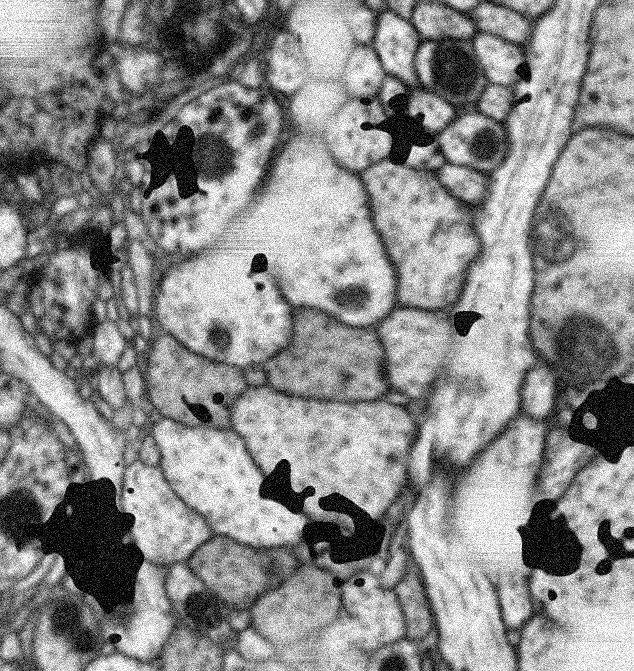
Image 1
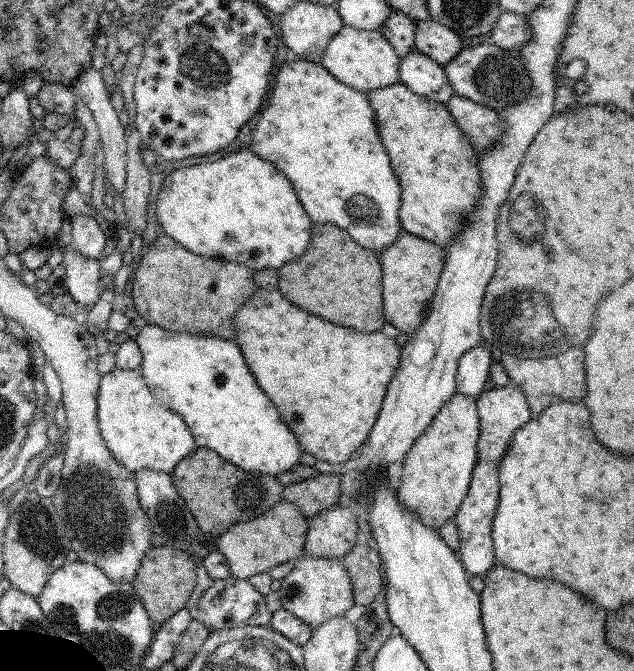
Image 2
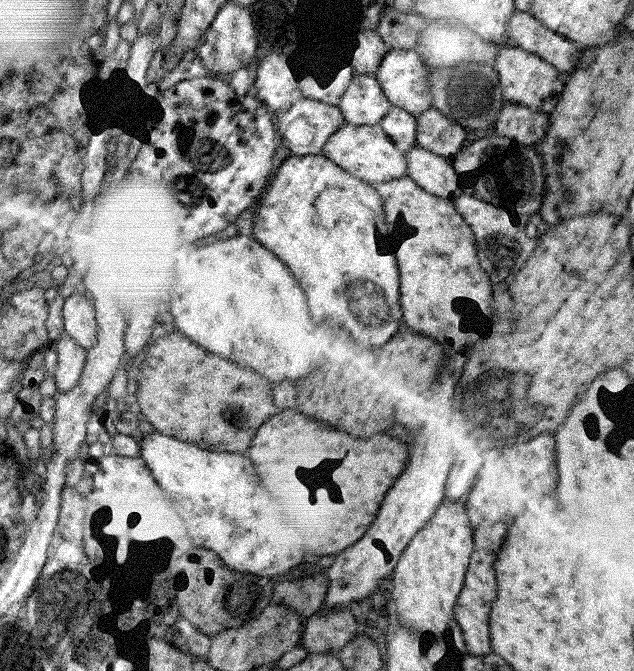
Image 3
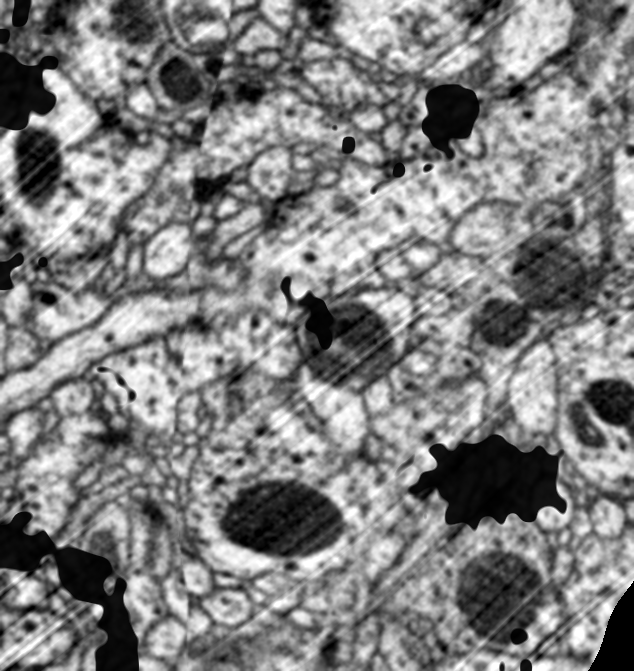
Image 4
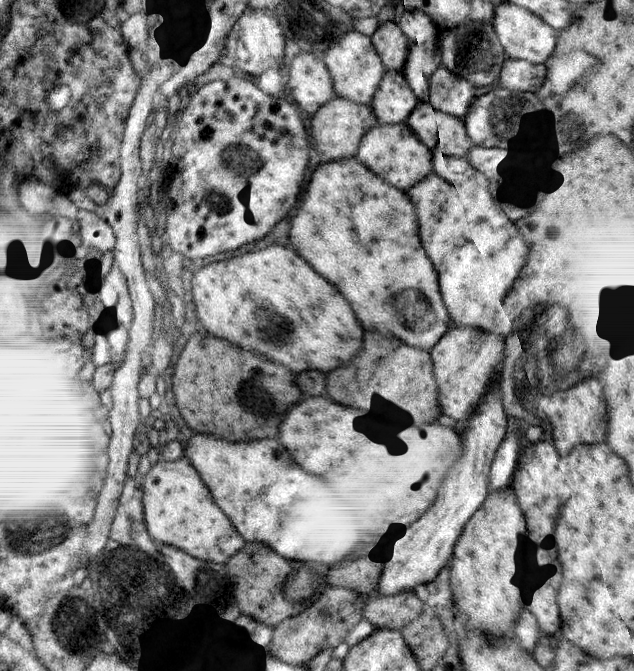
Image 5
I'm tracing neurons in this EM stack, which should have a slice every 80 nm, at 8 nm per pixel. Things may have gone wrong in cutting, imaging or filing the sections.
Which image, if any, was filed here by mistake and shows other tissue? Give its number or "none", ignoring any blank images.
4

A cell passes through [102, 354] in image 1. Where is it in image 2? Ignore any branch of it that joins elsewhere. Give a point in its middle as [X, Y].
[89, 240]

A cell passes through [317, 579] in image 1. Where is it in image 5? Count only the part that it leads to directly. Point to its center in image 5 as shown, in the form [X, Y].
[324, 626]

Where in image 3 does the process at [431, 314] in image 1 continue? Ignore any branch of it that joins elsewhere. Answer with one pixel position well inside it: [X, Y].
[407, 365]

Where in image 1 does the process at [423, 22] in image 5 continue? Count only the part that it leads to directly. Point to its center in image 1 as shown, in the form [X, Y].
[395, 40]

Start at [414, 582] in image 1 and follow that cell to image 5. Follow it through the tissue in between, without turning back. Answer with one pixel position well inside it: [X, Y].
[427, 639]

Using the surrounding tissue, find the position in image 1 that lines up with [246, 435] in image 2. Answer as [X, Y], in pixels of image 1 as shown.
[264, 519]

